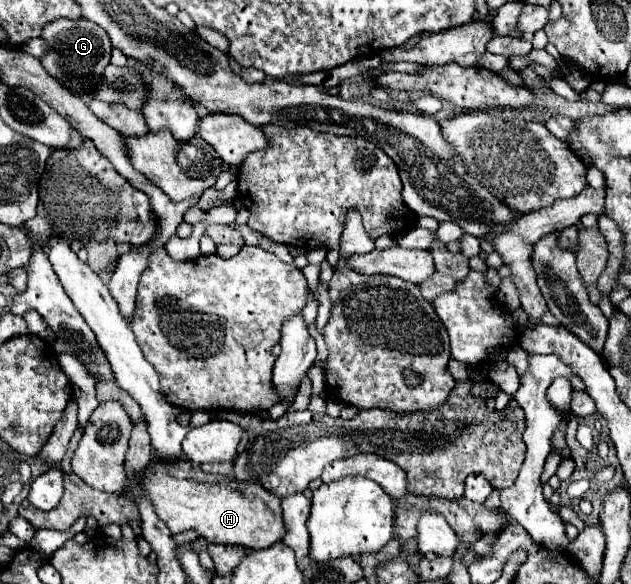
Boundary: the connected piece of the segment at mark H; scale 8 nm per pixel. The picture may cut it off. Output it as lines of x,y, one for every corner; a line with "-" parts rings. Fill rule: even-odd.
155,454
149,462
147,472
141,474
139,486
145,492
145,496
151,500
157,516
171,528
173,534
195,530
205,542
215,544
239,544
245,548
269,548
281,536
285,536
285,524
281,520
281,506
279,498
265,490
261,482
247,480
239,482
235,478
219,476
219,474
207,474
199,466
193,468
191,460
185,456
173,462
157,462
-
171,494
183,494
183,500
179,496

